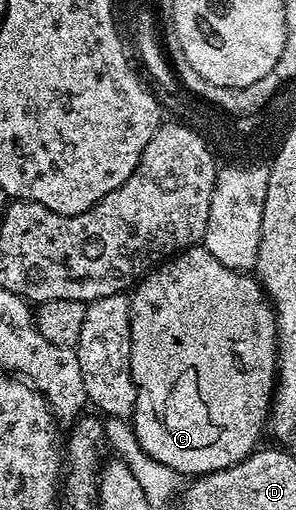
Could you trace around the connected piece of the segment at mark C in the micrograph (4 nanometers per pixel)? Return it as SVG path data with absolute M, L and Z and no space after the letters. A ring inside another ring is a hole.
M197 246L188 248L179 256L165 260L163 264L153 268L135 285L130 299L130 370L136 387L136 404L132 407L130 423L144 453L154 458L154 462L170 466L170 470L181 477L195 478L234 466L257 451L261 443L260 431L263 433L268 423L272 394L276 386L276 313L272 311L272 302L265 296L255 275L230 270L222 266L222 262L214 258L214 254L210 254L203 246Z

